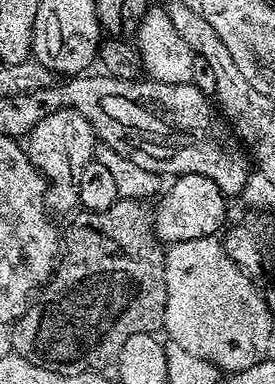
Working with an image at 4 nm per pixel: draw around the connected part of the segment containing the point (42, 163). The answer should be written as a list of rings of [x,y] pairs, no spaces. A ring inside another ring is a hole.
[[[72,107],[49,113],[41,121],[37,121],[26,136],[25,150],[36,169],[49,181],[47,205],[56,216],[63,215],[66,211],[74,212],[79,207],[81,169],[92,162],[94,155],[91,154],[95,147],[97,148],[95,130],[89,125],[87,118]]]

